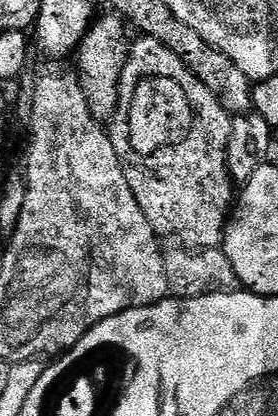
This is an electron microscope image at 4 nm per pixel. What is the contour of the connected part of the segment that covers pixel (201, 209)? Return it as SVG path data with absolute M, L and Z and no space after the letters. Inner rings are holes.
M199 89L195 109L191 97L185 98L185 103L189 109L187 127L191 127L191 139L185 139L179 147L163 149L163 153L119 153L117 156L132 202L152 225L154 235L170 235L185 249L220 248L235 203L235 185L225 164L231 119L210 91ZM210 109L207 119L193 123Z

